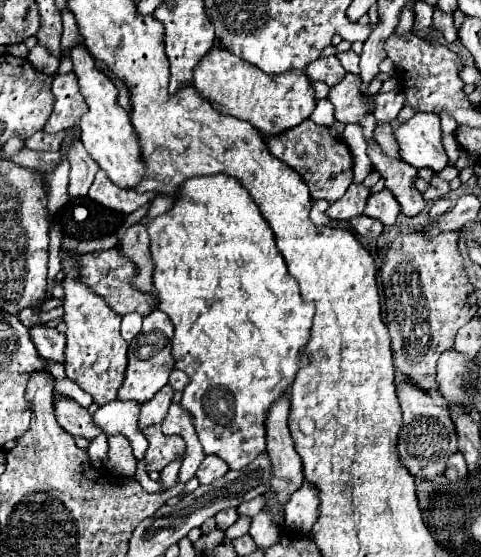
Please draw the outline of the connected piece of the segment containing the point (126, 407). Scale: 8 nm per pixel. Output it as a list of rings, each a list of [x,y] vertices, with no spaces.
[[[115,400],[115,402],[109,402],[109,404],[101,406],[93,416],[95,424],[107,436],[117,434],[117,432],[123,432],[127,436],[127,440],[133,446],[133,456],[137,458],[137,462],[145,458],[145,450],[147,450],[147,438],[143,438],[141,430],[137,428],[139,408],[141,408],[141,404]]]

